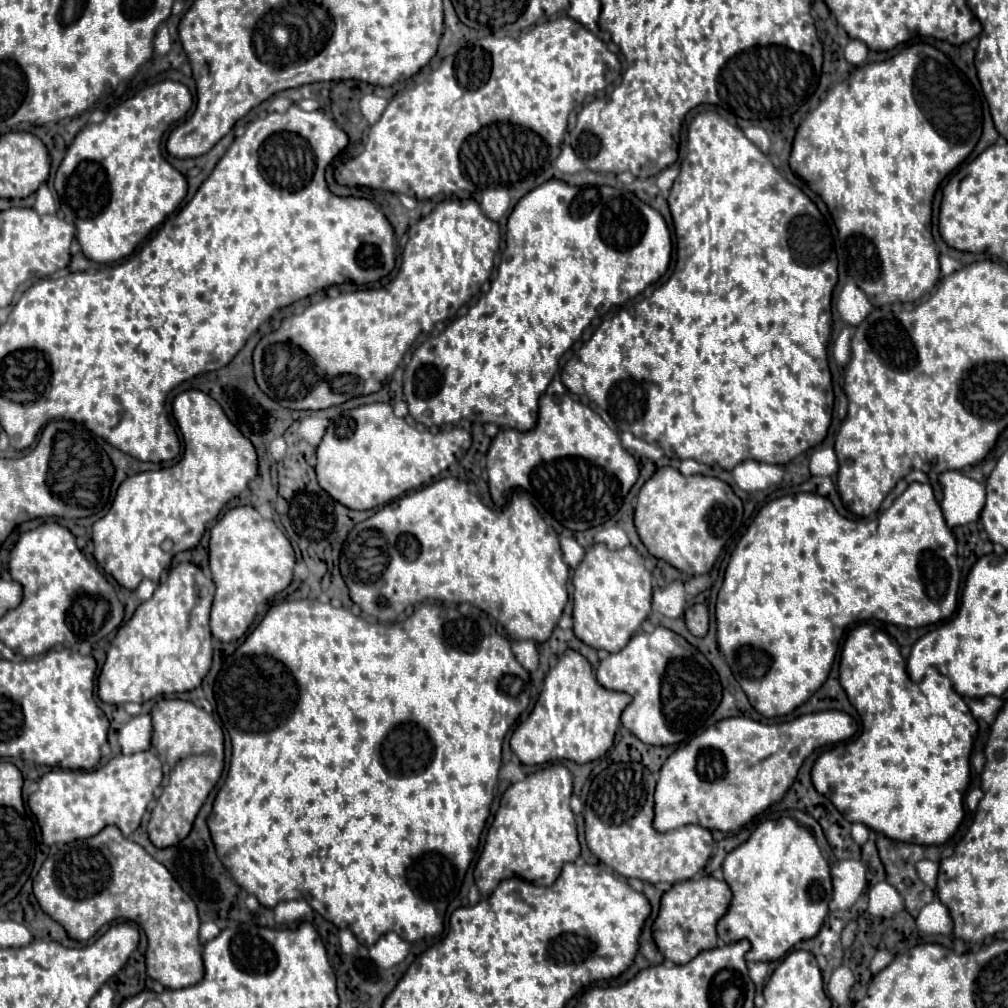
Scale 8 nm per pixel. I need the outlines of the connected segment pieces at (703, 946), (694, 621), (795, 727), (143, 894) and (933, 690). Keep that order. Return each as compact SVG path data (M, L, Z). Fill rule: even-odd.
M704 876L700 880L684 880L676 882L672 890L668 890L660 904L660 914L654 920L654 942L664 958L674 964L688 964L696 954L704 950L712 950L718 946L716 926L720 918L728 912L732 902L732 890L724 880L716 880L712 876Z
M692 604L686 614L686 628L690 630L692 636L706 636L708 634L708 626L710 626L710 618L708 618L708 610L704 604Z
M826 710L816 714L800 716L792 722L782 724L760 724L750 718L726 718L706 732L698 734L684 746L680 746L660 770L654 796L654 828L658 832L672 832L688 824L698 824L708 830L734 832L746 826L754 816L762 814L774 802L782 800L788 788L794 784L802 762L818 748L844 742L856 734L858 726L846 712Z
M106 826L100 834L92 838L56 846L56 854L48 856L48 860L40 868L40 874L34 878L34 896L42 906L42 910L52 920L62 924L66 934L78 942L88 942L98 932L98 928L112 922L114 918L140 924L148 936L148 950L146 950L148 976L158 980L164 988L172 988L172 990L188 988L204 978L202 944L198 938L200 918L198 918L196 904L182 890L182 886L172 878L166 866L156 862L136 842L124 838L116 826Z
M860 624L850 630L842 648L840 684L862 718L862 734L816 760L812 768L814 788L828 796L848 822L866 824L898 842L944 844L964 818L962 800L970 782L970 752L978 732L968 704L938 670L930 670L918 684L912 682L898 644L874 624Z

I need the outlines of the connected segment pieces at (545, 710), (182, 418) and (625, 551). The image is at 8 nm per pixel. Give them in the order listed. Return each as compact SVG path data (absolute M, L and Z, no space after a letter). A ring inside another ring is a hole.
M566 650L544 678L544 688L532 714L514 730L510 738L512 752L528 766L560 760L572 760L576 764L594 762L614 744L620 716L630 700L632 698L624 692L604 690L596 682L590 662L574 650Z
M186 390L176 396L172 412L184 436L182 460L158 472L142 472L126 478L120 484L108 514L92 526L96 562L126 590L136 590L144 578L158 582L172 558L178 552L198 546L206 524L212 522L230 500L248 490L248 484L258 476L258 456L252 442L228 420L222 406L212 396L200 390Z
M594 544L584 562L574 570L574 634L596 650L622 650L632 634L650 614L652 606L652 574L646 570L642 556L626 546L622 550L608 550L604 544Z

